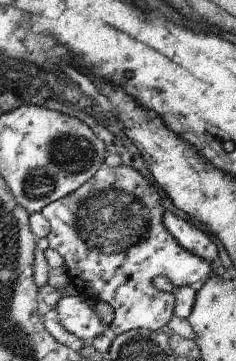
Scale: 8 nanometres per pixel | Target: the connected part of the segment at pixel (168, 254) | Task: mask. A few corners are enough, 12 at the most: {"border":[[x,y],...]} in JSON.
{"border":[[104,165],[48,204],[49,247],[108,330],[160,331],[212,261],[162,221],[157,186]]}

